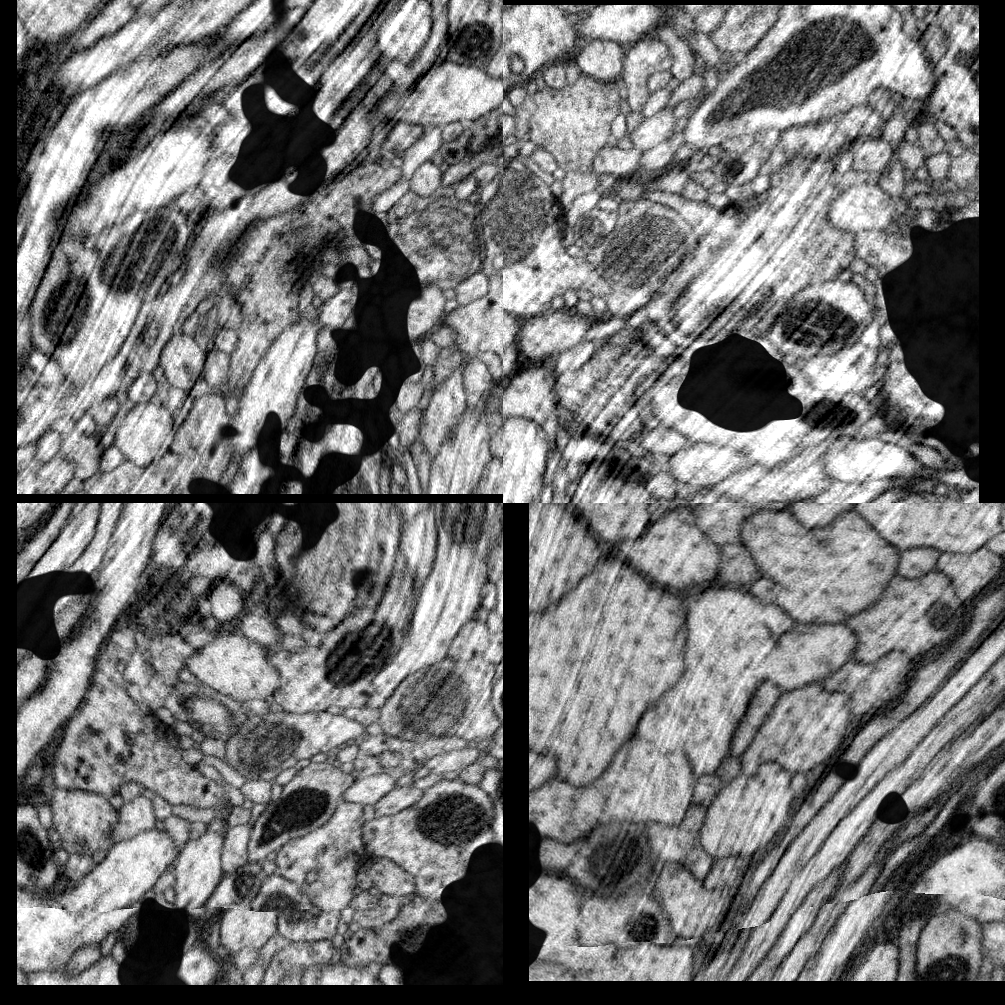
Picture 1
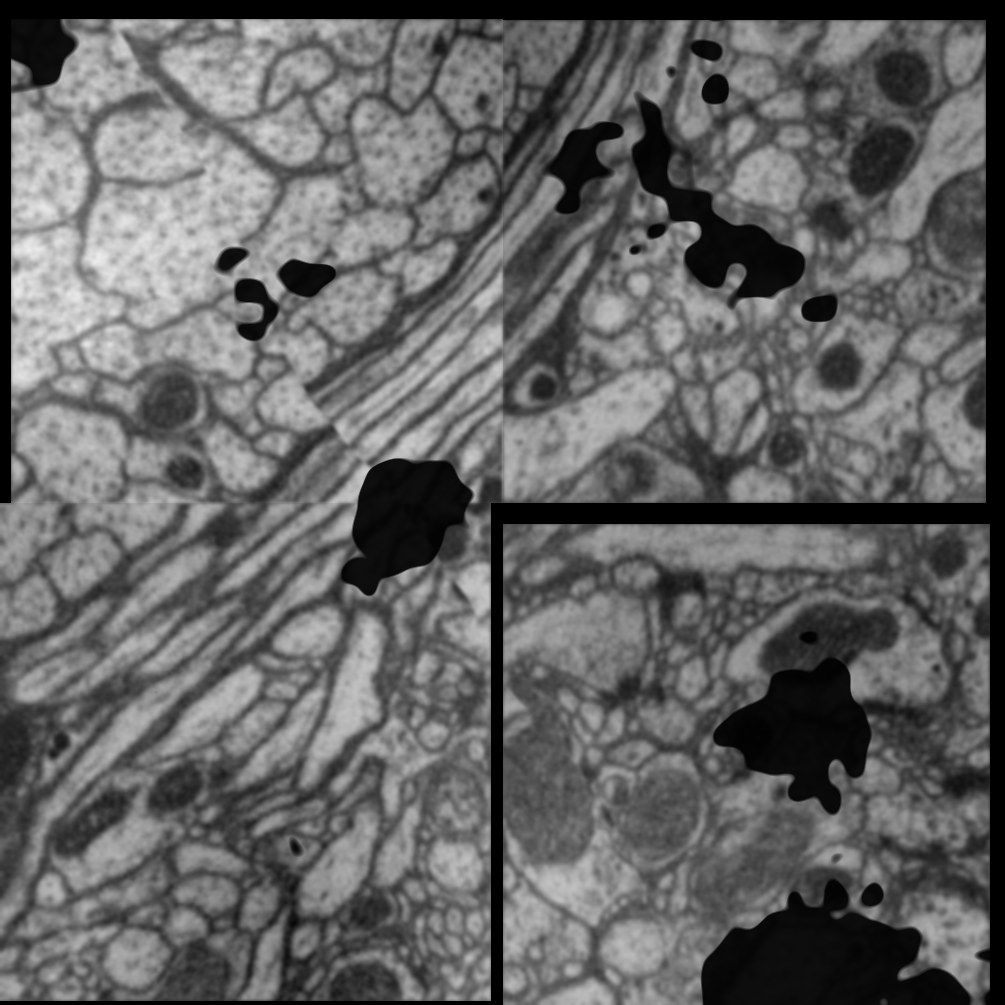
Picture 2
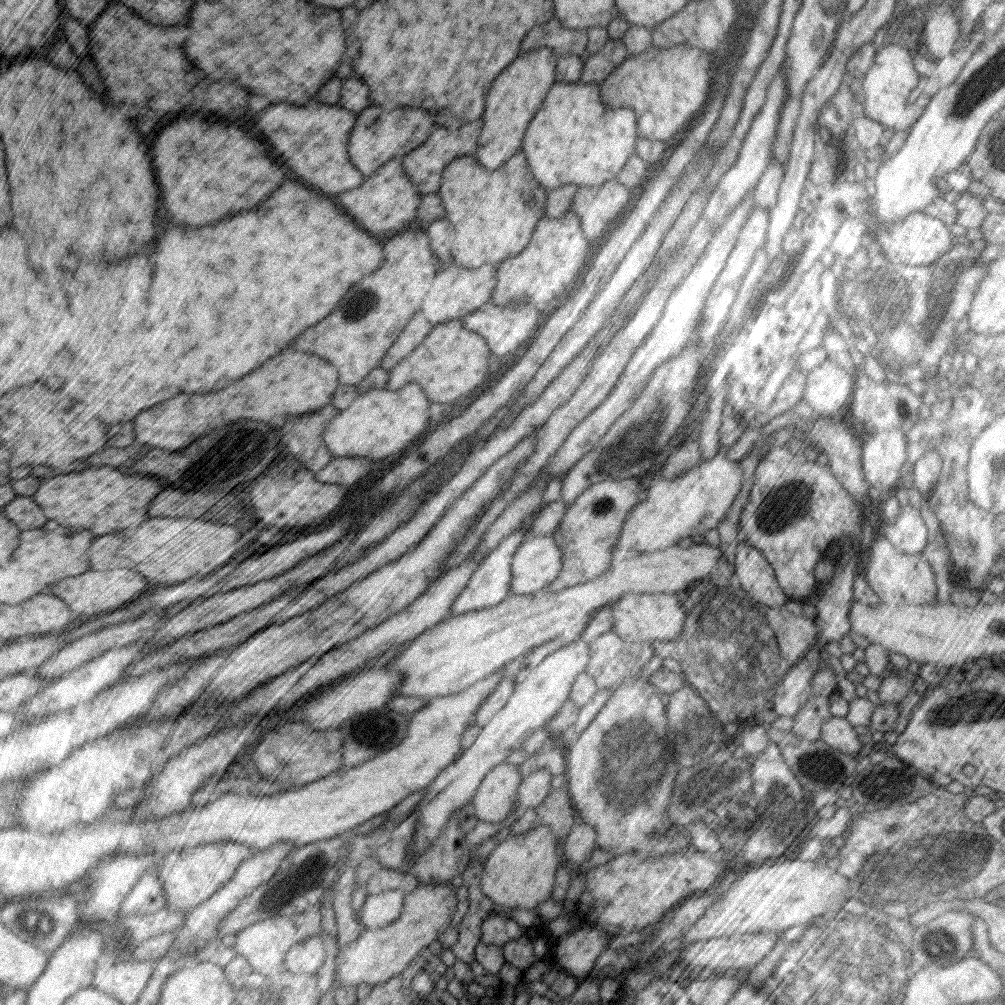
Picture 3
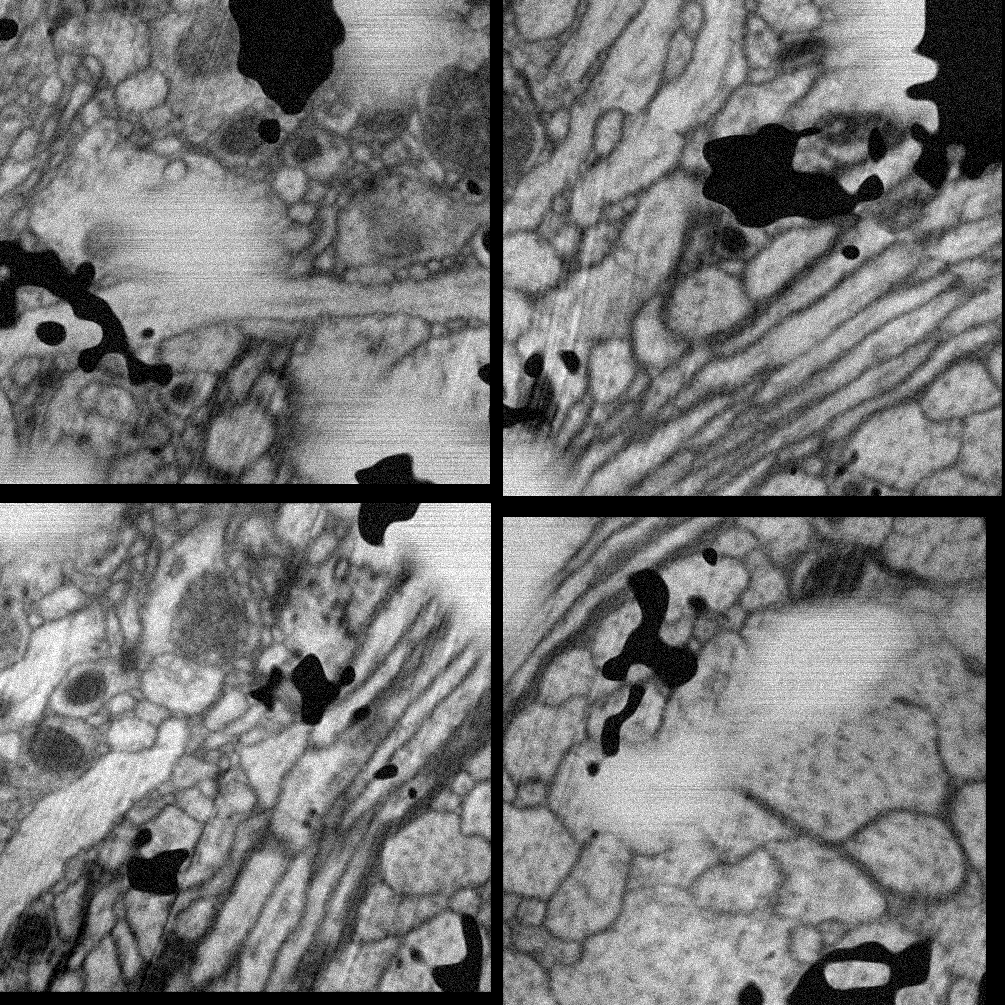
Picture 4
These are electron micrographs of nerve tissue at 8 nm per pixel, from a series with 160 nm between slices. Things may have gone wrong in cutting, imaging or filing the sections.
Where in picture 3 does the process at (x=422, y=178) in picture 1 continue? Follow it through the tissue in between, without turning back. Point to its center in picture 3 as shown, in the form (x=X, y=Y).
(x=498, y=794)

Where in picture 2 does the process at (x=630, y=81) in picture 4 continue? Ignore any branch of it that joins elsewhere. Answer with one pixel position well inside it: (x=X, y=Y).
(x=336, y=879)

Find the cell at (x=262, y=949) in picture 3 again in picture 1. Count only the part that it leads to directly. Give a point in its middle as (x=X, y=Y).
(x=182, y=363)

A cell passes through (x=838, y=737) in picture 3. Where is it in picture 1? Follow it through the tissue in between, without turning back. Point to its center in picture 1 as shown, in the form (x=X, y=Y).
(x=654, y=131)

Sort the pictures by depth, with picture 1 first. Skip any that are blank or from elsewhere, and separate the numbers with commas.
1, 2, 4, 3

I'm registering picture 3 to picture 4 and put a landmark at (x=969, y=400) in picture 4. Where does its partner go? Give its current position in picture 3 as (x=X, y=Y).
(x=82, y=584)

